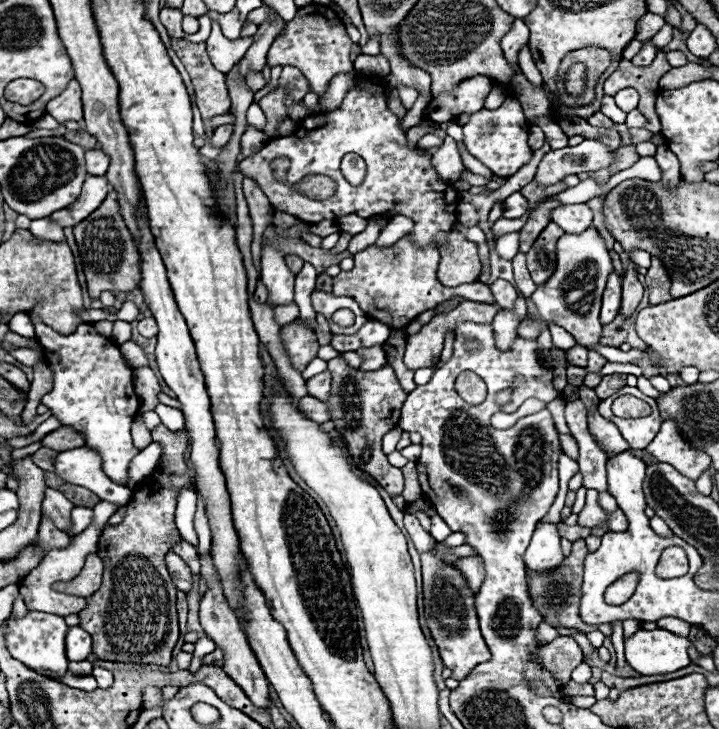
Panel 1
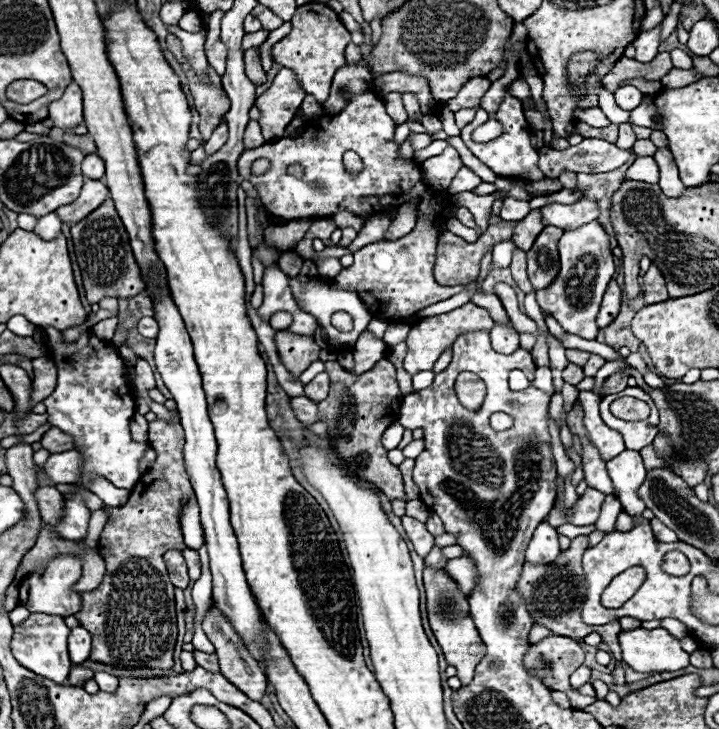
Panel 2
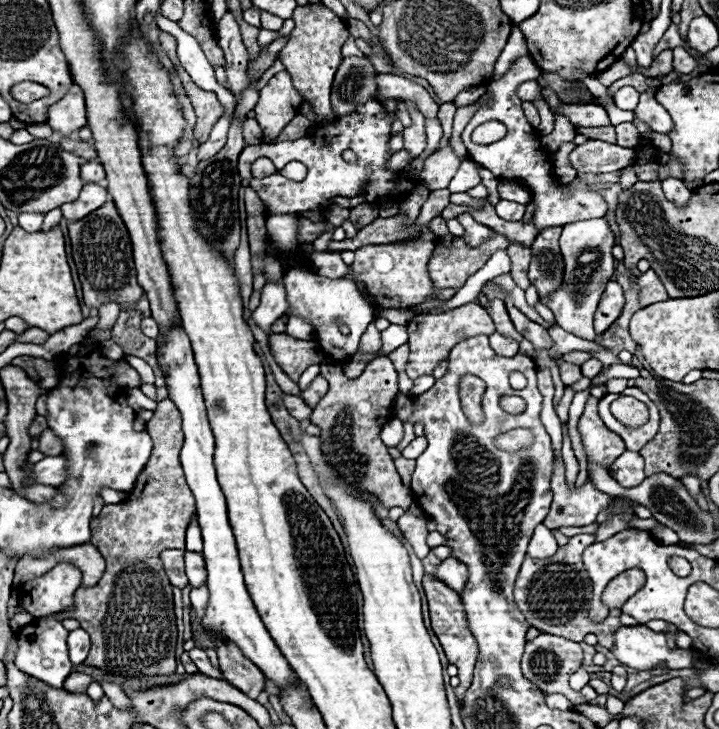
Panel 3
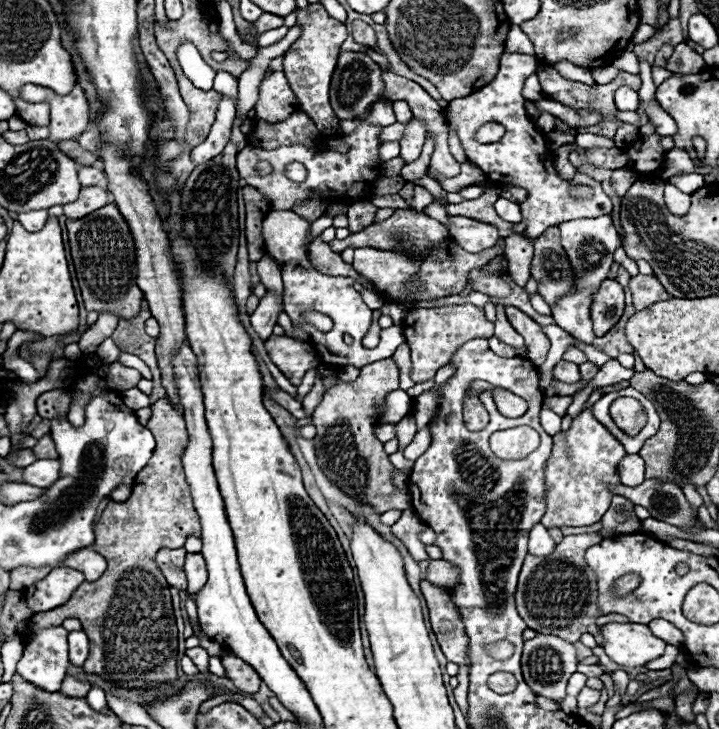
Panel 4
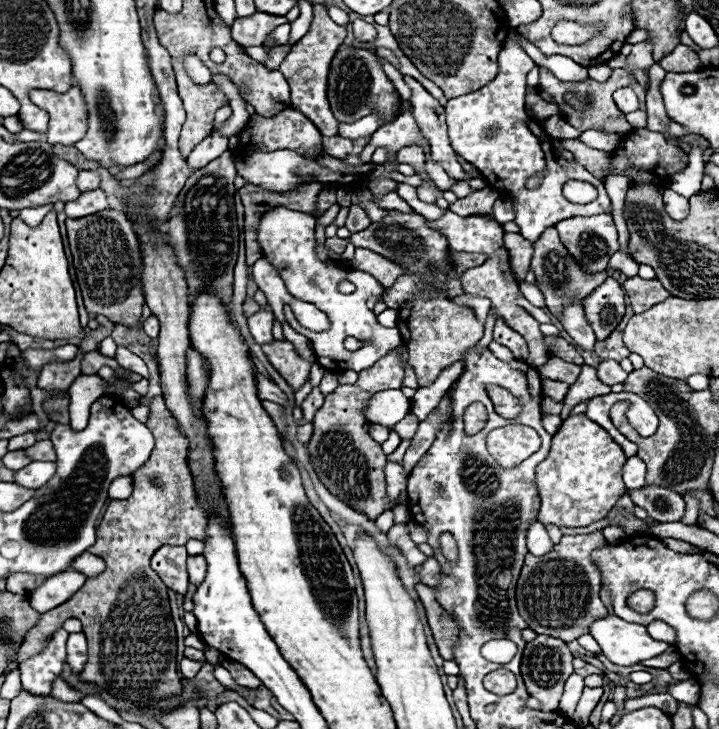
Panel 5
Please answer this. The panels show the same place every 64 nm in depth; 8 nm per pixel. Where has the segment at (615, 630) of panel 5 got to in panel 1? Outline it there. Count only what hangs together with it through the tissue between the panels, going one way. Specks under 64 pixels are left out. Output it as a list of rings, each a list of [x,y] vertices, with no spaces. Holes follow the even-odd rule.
[[[662,628],[638,630],[630,638],[624,638],[624,656],[626,656],[626,662],[630,662],[630,666],[636,672],[640,672],[642,676],[668,674],[668,672],[676,672],[680,668],[686,668],[690,664],[688,646],[690,646],[688,638],[680,638],[680,636],[676,636],[668,630],[662,630]]]

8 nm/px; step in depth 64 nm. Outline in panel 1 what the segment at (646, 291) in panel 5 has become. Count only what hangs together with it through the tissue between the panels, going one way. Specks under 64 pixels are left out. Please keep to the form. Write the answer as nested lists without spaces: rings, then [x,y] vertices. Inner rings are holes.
[[[652,258],[652,266],[648,268],[648,274],[646,274],[646,288],[650,292],[648,300],[650,304],[660,304],[664,300],[670,300],[670,278],[664,270],[664,266],[660,264],[660,260]]]

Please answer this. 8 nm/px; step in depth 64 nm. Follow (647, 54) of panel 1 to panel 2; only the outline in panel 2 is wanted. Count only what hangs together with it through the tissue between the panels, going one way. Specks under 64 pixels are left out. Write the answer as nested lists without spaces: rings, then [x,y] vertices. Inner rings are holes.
[[[660,22],[656,28],[638,34],[638,40],[634,40],[634,46],[636,46],[636,56],[634,56],[634,60],[646,64],[646,62],[650,62],[650,60],[658,54],[660,32],[662,32],[662,22]]]

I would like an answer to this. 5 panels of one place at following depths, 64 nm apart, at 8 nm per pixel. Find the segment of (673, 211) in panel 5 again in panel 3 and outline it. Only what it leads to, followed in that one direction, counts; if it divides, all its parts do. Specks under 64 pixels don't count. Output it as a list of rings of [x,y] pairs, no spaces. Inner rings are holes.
[[[666,178],[662,180],[662,190],[666,194],[666,198],[676,204],[676,206],[686,206],[688,204],[688,198],[690,198],[690,190],[684,186],[682,180],[678,178]]]

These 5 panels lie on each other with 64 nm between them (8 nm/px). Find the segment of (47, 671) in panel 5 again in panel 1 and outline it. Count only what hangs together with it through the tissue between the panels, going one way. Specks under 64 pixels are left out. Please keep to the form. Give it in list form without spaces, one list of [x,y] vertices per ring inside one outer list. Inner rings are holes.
[[[30,610],[24,618],[8,618],[8,638],[6,646],[10,654],[26,664],[34,672],[44,672],[50,670],[54,676],[64,676],[68,672],[68,658],[66,658],[66,632],[68,626],[62,616],[56,614],[46,614],[46,612],[36,612]]]

